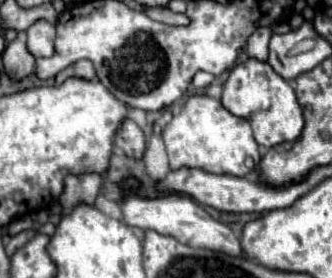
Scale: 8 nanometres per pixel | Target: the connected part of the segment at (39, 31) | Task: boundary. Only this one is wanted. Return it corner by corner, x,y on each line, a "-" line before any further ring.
37,22
27,30
27,50
33,58
47,58
55,52
55,26
49,22

